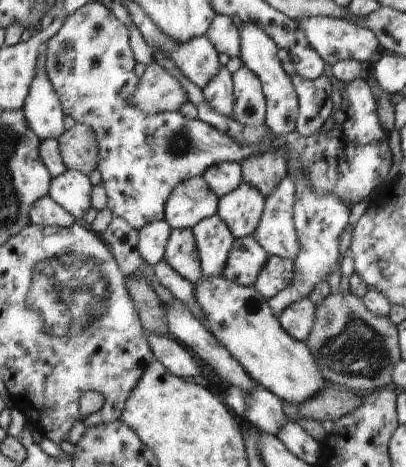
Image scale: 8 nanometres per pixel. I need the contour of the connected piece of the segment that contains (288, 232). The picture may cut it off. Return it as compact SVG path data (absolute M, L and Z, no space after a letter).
M286 176L266 198L262 221L254 237L269 255L294 261L301 251L294 220L297 195L295 182L290 176Z

